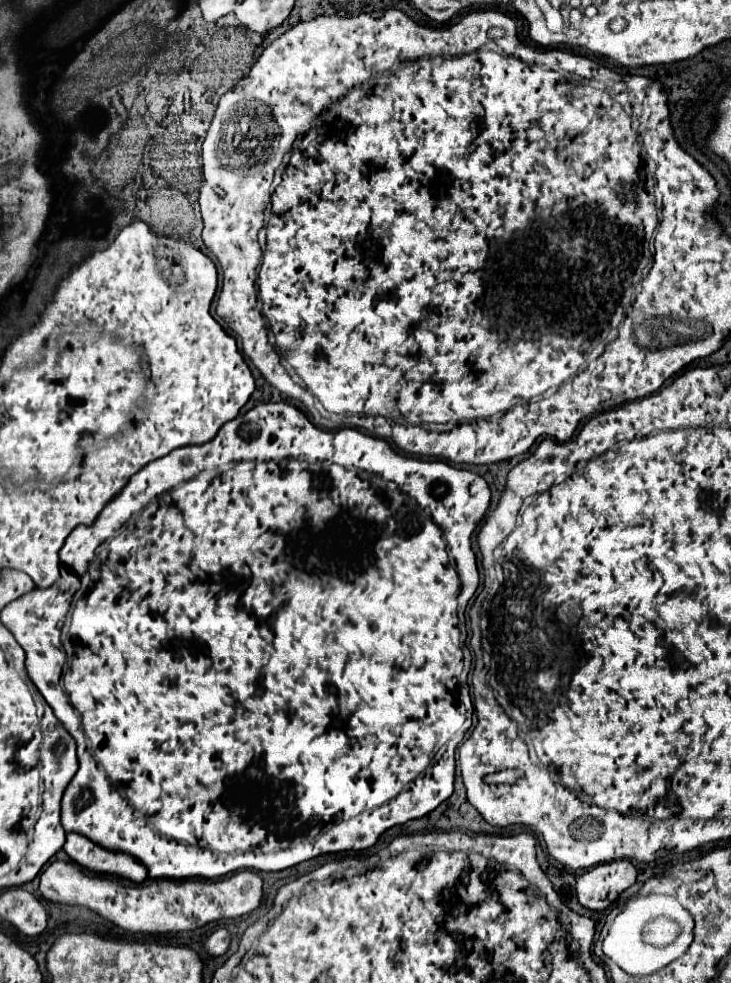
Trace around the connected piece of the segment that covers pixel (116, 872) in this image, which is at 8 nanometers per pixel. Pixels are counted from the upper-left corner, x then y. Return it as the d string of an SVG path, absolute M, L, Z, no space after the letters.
M67 834L67 842L63 846L63 850L67 852L67 856L77 862L79 866L97 872L97 874L111 874L111 876L119 876L131 882L145 882L147 880L147 870L143 864L139 864L133 856L127 854L117 854L117 852L109 852L97 844L93 844L91 840L87 840L81 834Z

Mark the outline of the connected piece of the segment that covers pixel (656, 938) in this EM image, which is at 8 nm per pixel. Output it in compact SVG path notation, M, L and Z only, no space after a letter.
M659 916L649 922L649 926L645 928L643 934L645 934L645 942L655 944L655 946L665 946L677 938L679 926L673 924L669 918Z

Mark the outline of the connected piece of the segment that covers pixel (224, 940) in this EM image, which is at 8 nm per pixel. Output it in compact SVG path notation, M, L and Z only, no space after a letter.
M217 928L203 944L203 950L211 956L221 956L227 952L229 948L229 942L231 942L231 934L225 930L225 928Z

